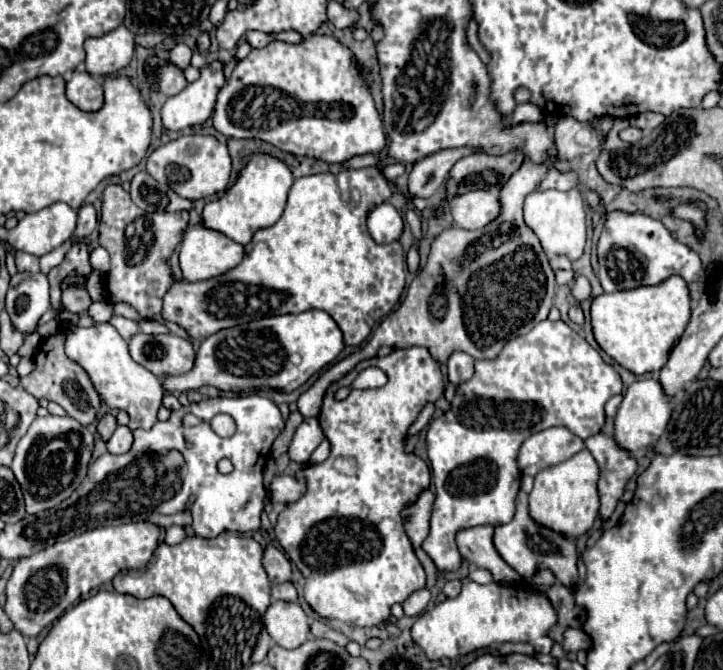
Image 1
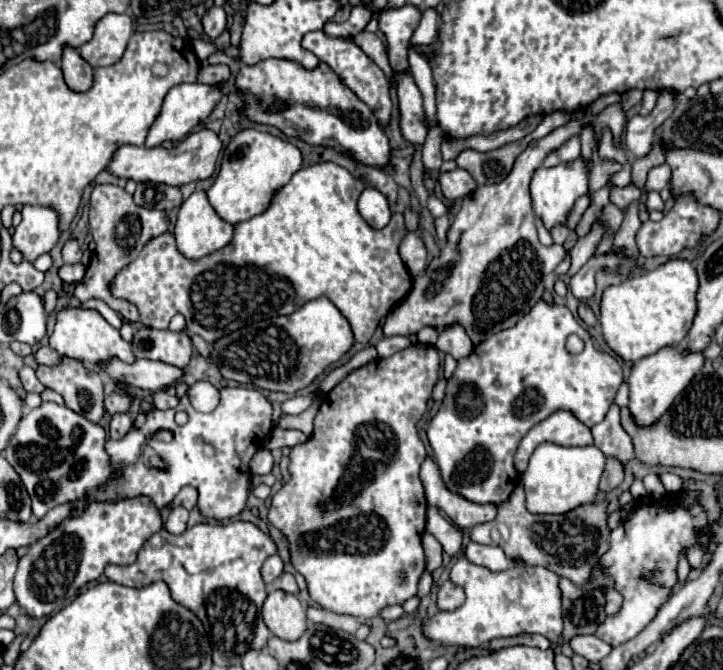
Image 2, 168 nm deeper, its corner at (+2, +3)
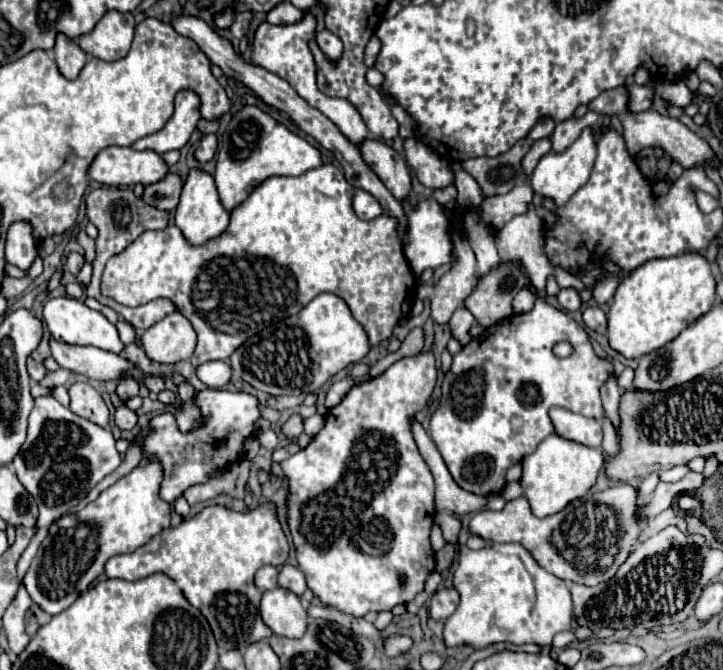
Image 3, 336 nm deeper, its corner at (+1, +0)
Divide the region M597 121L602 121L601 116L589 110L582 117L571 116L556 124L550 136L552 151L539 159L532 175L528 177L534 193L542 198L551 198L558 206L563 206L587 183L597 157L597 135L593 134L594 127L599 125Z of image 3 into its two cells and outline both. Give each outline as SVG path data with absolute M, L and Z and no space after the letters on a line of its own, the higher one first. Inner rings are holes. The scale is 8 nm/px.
M591 110L587 111L582 117L571 116L569 119L560 121L559 124L556 124L550 136L552 151L563 152L581 135L584 127L595 127L599 125L597 121L602 121L601 116Z
M594 126L584 127L581 135L563 152L549 151L539 159L532 175L528 177L534 193L542 198L551 198L558 206L563 206L587 183L597 157L597 135L593 134L593 129Z

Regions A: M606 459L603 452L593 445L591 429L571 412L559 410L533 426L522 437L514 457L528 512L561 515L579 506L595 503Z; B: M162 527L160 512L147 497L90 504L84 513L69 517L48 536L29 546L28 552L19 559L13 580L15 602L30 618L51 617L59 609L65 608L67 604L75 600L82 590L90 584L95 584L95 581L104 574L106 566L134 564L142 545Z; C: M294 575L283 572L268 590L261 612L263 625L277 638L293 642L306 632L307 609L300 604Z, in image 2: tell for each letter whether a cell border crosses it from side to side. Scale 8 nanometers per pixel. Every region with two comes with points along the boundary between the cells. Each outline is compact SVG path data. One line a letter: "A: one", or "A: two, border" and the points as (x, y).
A: two, border (592, 445), (565, 446), (543, 441), (533, 450), (527, 467), (520, 474)
B: one
C: two, border (270, 590), (273, 588), (281, 589), (296, 594)

